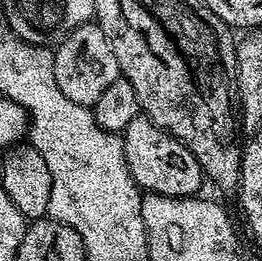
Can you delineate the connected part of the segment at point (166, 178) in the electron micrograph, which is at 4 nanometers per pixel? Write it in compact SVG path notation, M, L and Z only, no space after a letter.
M147 115L138 116L121 132L124 157L132 173L134 183L143 192L151 195L167 195L177 199L194 197L204 184L202 166L192 157L180 139L161 131Z

